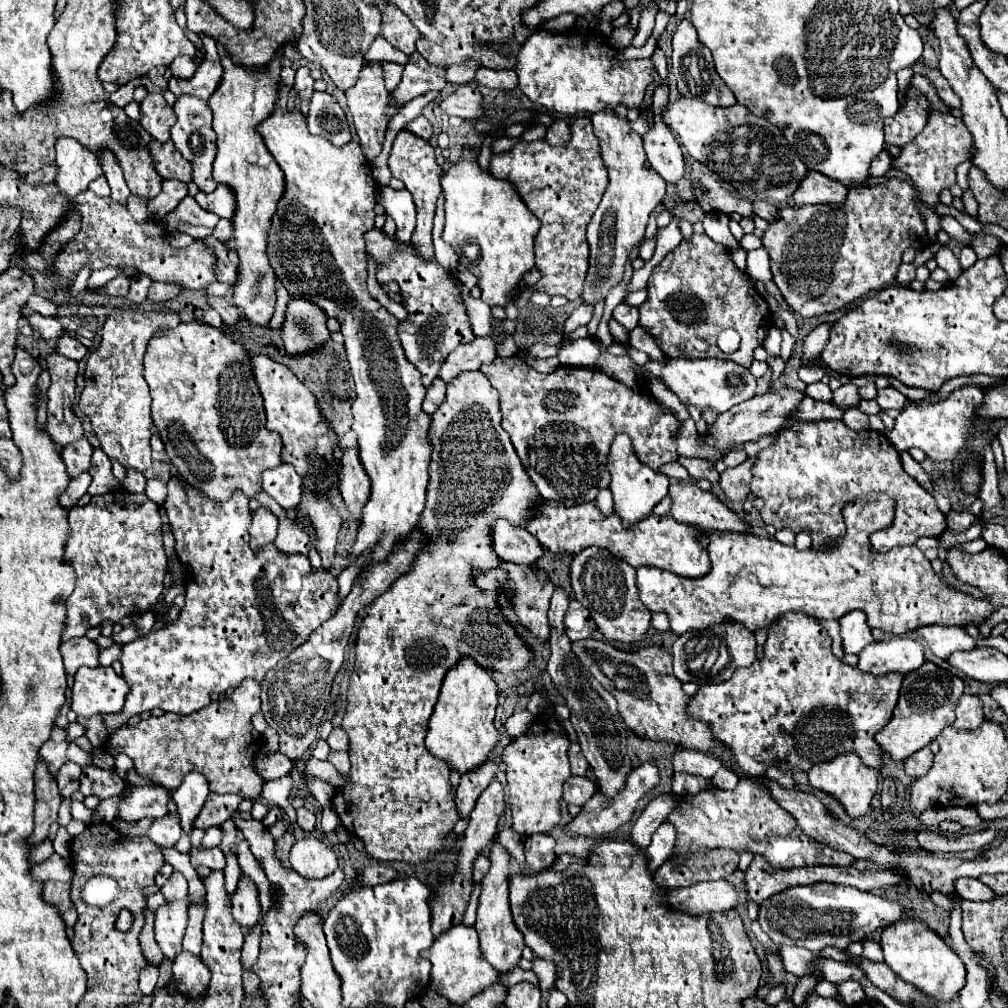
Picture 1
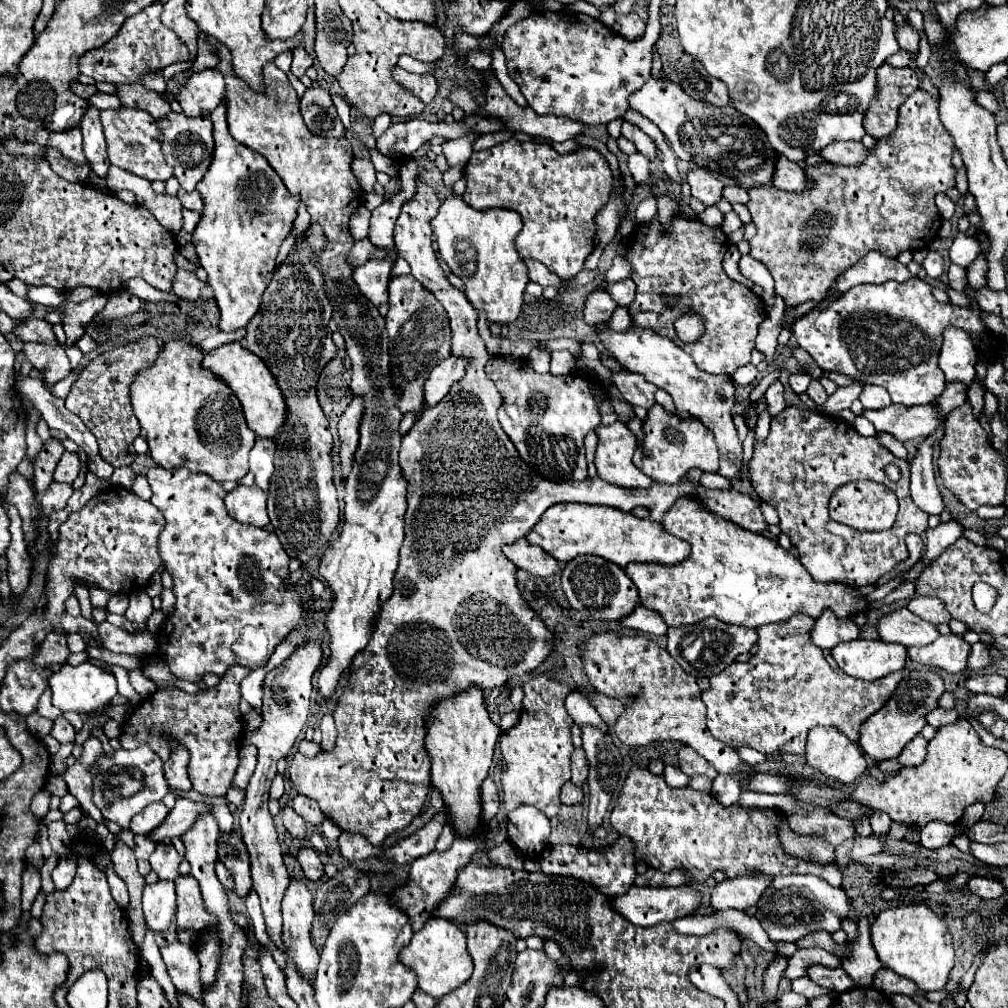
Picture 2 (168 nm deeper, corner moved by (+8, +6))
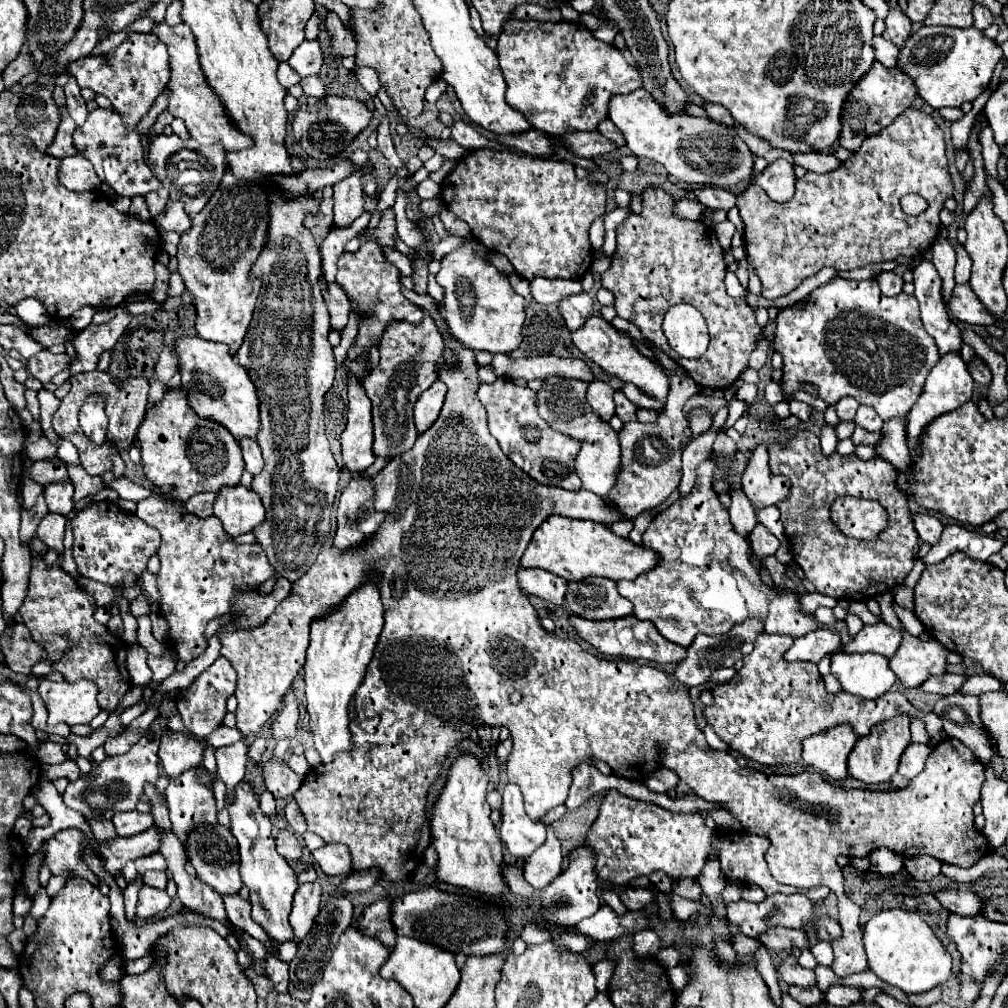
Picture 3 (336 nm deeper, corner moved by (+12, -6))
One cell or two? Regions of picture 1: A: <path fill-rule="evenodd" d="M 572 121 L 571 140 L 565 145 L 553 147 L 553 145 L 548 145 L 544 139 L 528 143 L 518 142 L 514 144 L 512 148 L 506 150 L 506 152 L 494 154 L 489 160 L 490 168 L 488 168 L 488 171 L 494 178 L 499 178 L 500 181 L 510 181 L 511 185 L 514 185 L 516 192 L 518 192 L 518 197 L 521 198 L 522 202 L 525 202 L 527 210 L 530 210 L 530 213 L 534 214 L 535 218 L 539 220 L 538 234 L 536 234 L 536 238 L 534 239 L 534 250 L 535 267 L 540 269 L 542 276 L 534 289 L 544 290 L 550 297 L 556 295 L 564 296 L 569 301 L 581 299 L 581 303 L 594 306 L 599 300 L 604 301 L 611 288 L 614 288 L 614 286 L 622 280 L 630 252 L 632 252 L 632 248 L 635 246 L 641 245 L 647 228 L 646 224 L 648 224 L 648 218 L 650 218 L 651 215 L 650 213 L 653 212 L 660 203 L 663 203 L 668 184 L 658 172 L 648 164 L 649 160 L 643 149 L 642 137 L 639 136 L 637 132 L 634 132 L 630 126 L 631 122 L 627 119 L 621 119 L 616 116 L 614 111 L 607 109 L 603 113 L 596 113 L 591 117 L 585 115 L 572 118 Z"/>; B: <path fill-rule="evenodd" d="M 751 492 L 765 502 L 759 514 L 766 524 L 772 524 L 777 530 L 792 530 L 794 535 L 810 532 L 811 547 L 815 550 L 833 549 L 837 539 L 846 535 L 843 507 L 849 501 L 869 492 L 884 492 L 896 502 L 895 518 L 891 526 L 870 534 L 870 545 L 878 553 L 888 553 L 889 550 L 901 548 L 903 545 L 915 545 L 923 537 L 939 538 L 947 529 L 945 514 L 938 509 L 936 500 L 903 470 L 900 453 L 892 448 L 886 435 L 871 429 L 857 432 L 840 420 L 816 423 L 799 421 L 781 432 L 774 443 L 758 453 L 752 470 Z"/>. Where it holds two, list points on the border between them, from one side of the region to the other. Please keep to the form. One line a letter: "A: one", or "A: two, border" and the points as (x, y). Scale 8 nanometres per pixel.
A: two, border (591, 117), (592, 131), (598, 140), (608, 183), (586, 226), (589, 255), (581, 298)
B: one

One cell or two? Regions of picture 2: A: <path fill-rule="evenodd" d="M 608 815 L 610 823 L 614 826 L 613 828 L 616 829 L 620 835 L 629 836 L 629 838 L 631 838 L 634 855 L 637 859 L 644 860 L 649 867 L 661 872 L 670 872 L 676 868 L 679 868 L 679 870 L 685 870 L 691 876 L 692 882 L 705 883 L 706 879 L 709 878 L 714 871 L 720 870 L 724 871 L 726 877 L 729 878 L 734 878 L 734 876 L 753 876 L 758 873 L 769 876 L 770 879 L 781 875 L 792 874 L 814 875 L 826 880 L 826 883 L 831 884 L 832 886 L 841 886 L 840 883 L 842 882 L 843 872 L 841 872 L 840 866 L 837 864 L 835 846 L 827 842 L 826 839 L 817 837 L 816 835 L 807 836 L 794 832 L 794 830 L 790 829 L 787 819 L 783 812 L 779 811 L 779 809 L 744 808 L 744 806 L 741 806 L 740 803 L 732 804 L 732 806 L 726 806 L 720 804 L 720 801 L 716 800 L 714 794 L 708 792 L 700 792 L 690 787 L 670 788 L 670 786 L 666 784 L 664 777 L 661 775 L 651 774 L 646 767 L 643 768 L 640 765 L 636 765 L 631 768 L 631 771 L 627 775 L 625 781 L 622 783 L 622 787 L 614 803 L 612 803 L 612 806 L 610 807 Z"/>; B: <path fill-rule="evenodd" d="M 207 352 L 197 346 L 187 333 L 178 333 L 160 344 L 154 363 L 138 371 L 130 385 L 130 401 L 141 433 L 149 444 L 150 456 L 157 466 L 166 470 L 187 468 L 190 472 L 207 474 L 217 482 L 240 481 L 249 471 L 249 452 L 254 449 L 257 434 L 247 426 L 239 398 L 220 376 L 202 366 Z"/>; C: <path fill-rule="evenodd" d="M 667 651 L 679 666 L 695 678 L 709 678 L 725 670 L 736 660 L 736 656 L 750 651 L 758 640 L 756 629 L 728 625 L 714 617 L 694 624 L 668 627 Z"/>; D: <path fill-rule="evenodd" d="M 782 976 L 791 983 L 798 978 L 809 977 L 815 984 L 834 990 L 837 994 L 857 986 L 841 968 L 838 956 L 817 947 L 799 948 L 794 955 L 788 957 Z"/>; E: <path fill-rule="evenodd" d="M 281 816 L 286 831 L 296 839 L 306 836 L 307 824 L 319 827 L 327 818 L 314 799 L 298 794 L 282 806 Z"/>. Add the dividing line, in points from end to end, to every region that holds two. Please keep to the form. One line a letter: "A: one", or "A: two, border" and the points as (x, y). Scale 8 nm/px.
A: two, border (784, 817), (778, 823), (776, 832), (778, 841), (788, 854), (807, 861), (836, 863)
B: one
C: one
D: two, border (839, 966), (812, 964), (806, 970), (807, 976)
E: two, border (289, 803), (297, 813), (307, 823)

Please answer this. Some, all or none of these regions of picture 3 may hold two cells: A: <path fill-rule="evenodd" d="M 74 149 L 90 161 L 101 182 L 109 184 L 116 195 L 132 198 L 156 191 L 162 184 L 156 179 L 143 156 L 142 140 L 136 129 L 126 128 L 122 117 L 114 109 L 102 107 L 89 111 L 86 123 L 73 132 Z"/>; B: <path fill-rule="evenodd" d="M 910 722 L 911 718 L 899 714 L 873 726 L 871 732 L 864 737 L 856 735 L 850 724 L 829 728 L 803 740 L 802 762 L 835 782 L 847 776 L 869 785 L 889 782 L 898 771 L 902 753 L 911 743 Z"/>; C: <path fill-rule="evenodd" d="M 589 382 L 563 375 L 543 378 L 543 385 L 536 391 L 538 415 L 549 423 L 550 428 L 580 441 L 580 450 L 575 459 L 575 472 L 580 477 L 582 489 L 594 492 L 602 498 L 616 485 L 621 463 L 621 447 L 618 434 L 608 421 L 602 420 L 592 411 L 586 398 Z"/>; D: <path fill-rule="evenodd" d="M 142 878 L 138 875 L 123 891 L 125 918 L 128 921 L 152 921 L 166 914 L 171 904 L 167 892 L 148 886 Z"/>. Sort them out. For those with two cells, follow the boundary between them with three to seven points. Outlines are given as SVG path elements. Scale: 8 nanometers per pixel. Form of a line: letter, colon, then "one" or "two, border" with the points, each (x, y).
A: one
B: two, border (859, 737), (847, 755), (847, 775)
C: one
D: two, border (142, 882), (136, 895), (137, 902), (134, 909), (136, 919)

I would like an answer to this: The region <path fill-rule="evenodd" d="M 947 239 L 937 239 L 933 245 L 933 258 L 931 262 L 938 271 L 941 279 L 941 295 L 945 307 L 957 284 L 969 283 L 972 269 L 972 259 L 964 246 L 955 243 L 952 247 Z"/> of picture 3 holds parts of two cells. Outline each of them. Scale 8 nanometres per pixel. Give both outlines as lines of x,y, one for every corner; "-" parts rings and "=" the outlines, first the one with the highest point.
937,239
935,241
931,260
940,275
941,295
945,307
948,306
954,287
957,285
954,279
956,252
948,241
947,239
=
955,243
953,246
956,252
956,265
954,279
956,284
969,283
969,277
972,269
972,259
968,252
965,251
964,246

